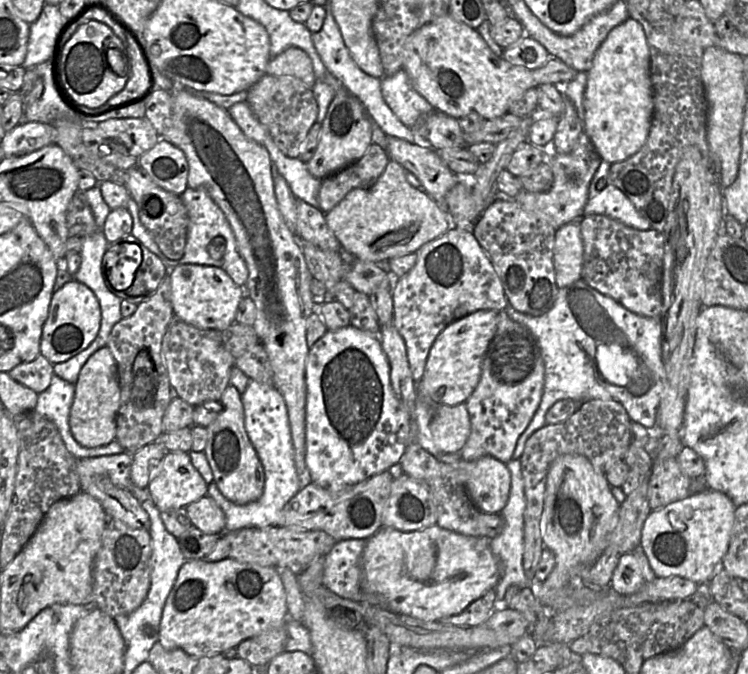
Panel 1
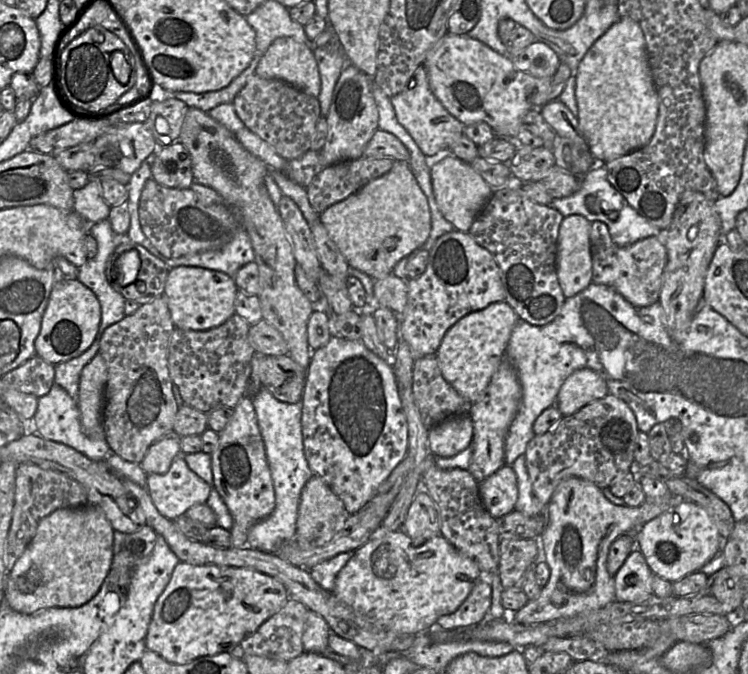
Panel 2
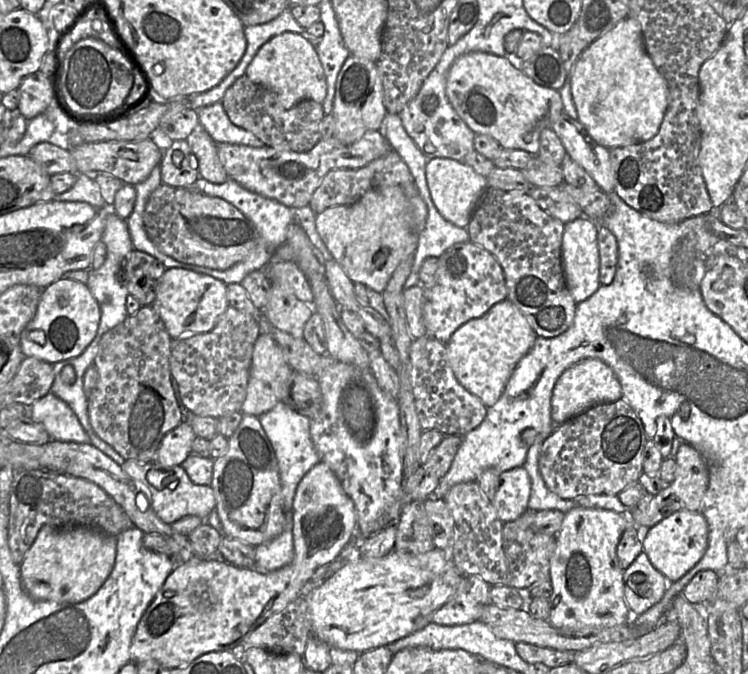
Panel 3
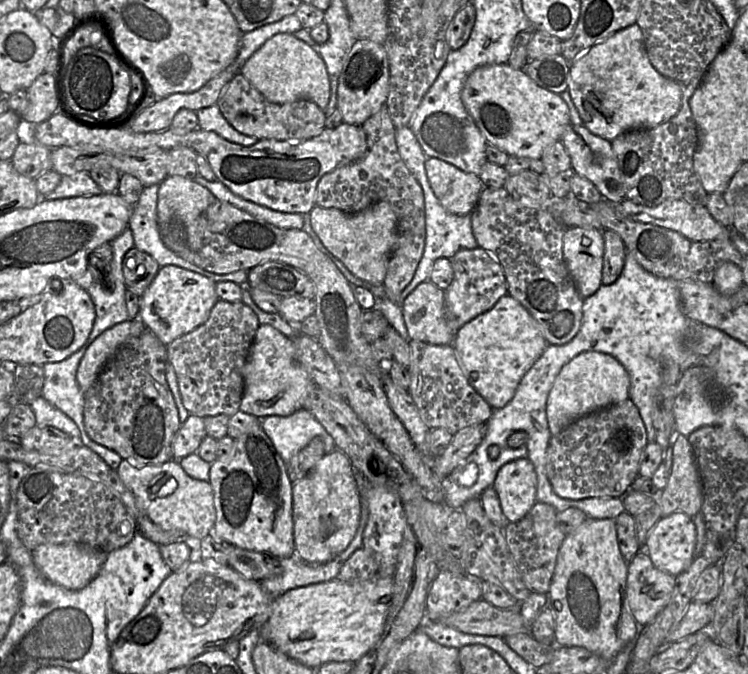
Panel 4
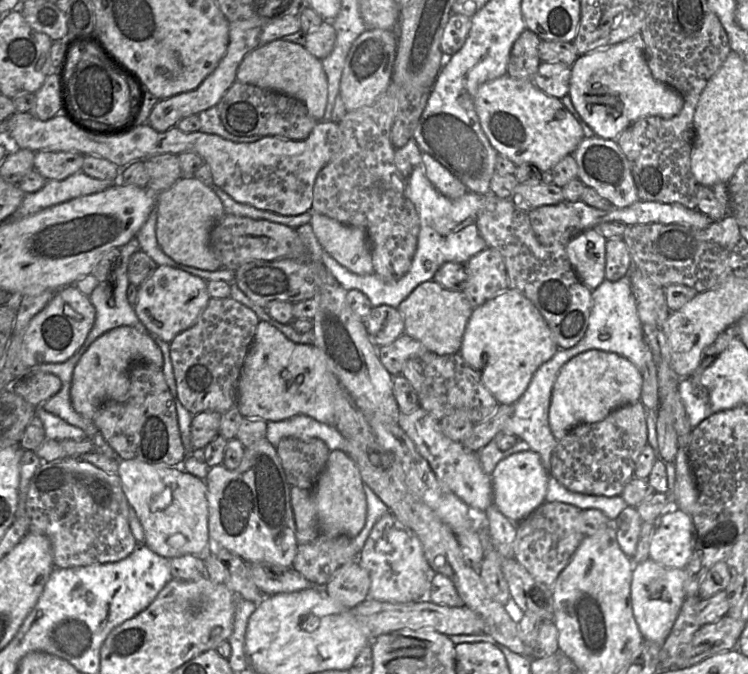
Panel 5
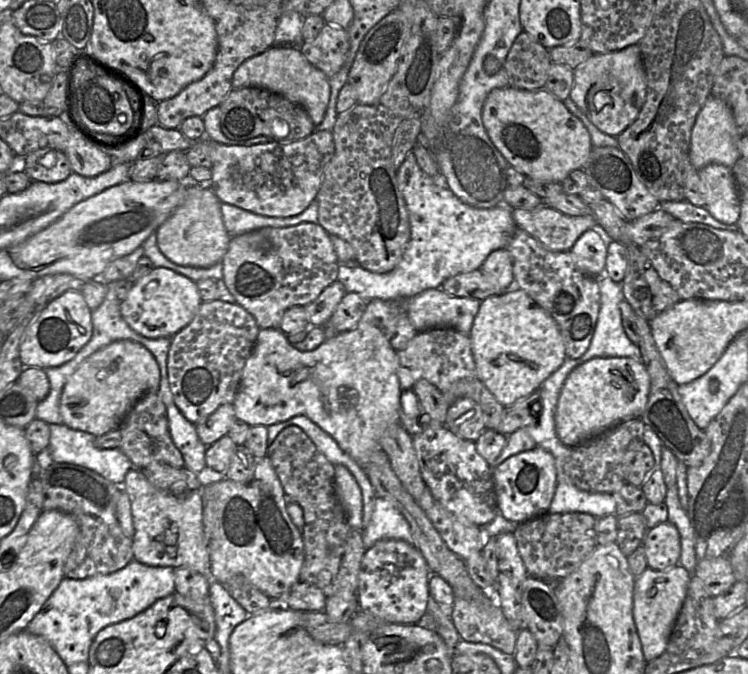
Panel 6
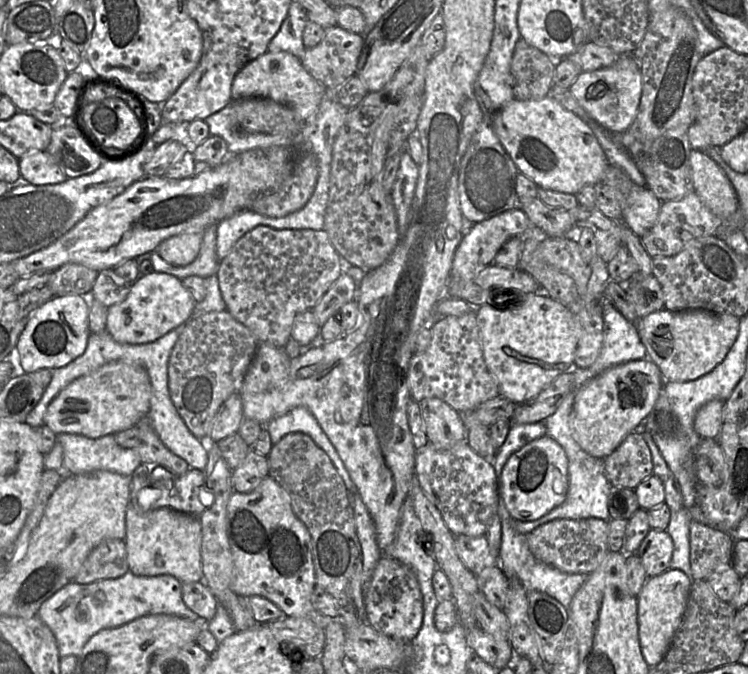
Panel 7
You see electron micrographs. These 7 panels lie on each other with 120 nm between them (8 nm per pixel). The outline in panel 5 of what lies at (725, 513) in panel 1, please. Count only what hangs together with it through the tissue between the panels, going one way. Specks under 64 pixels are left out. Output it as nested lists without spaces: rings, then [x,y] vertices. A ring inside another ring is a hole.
[[[679,509],[665,511],[657,520],[649,545],[650,559],[665,568],[684,569],[693,553],[692,518]]]

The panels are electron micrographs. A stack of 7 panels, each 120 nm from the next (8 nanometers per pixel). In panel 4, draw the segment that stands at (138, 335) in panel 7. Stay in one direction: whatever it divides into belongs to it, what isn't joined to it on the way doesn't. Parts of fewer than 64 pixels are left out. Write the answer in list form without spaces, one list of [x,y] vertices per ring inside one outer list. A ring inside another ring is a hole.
[[[174,265],[160,267],[140,298],[138,318],[168,346],[175,339],[192,332],[207,321],[213,306],[219,300],[215,286],[213,280],[196,272]]]

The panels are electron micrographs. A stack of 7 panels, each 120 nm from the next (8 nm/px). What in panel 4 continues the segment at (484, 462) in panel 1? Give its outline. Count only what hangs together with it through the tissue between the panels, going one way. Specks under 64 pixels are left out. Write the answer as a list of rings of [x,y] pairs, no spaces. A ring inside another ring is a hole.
[[[526,457],[506,463],[499,469],[493,488],[507,520],[519,521],[537,502],[537,475],[532,462]]]

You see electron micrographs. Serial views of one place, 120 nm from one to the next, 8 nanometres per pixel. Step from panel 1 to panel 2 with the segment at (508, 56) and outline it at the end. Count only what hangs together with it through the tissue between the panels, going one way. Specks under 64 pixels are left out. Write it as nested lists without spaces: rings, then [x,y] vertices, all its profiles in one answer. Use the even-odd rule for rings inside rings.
[[[539,41],[527,46],[519,55],[511,55],[510,59],[517,69],[538,78],[553,77],[561,63],[557,54]]]

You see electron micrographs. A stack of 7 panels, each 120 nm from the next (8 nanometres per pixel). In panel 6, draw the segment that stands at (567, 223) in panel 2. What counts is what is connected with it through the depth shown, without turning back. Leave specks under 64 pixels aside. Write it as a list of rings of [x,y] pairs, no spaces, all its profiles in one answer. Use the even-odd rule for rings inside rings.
[[[592,229],[585,231],[575,242],[571,248],[572,256],[579,269],[590,276],[599,277],[605,274],[606,257],[608,247],[606,238],[602,238],[600,234]]]

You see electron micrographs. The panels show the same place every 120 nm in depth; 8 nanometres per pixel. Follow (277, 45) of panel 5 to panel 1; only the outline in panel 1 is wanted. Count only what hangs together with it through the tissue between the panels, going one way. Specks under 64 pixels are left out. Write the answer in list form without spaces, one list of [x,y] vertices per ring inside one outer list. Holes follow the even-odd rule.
[[[291,46],[278,55],[270,58],[266,74],[275,76],[293,76],[312,88],[316,82],[312,60],[299,47]]]

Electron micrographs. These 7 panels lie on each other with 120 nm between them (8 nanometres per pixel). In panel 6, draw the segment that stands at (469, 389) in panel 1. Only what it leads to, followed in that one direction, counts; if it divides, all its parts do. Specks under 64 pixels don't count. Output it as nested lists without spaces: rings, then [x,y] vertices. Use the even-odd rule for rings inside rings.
[[[522,289],[481,300],[469,337],[476,377],[504,407],[535,392],[567,358],[555,320]]]

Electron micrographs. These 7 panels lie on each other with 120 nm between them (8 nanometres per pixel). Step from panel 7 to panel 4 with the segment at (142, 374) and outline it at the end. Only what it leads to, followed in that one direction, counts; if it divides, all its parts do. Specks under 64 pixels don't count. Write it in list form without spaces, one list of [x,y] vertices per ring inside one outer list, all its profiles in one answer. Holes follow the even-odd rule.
[[[129,319],[105,330],[89,345],[83,355],[76,374],[76,380],[82,393],[97,379],[106,362],[117,348],[127,339],[137,337],[146,329],[140,319]]]

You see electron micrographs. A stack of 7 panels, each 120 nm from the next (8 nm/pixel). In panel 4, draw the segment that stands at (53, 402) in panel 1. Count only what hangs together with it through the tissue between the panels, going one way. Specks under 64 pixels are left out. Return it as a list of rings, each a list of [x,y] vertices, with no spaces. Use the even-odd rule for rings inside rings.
[[[41,396],[32,402],[30,407],[34,412],[36,425],[39,428],[54,427],[75,439],[81,439],[76,423]]]

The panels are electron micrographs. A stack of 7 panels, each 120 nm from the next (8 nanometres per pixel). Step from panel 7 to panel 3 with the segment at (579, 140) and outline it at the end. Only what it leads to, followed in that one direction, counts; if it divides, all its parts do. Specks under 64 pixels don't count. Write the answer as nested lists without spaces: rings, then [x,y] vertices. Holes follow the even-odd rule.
[[[481,51],[468,52],[454,61],[446,81],[446,95],[454,110],[475,134],[494,138],[502,148],[523,150],[534,155],[539,153],[542,130],[552,129],[552,123],[564,111],[559,90],[537,84],[512,65],[506,56]]]

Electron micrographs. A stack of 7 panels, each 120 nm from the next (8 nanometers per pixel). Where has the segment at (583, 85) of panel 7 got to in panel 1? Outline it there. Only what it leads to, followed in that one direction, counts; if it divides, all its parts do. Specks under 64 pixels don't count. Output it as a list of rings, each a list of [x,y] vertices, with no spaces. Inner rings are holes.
[[[629,17],[614,27],[596,50],[592,66],[587,71],[583,105],[583,131],[602,160],[610,164],[622,162],[636,154],[646,142],[653,118],[654,98],[650,78],[650,52],[643,27],[636,20]]]

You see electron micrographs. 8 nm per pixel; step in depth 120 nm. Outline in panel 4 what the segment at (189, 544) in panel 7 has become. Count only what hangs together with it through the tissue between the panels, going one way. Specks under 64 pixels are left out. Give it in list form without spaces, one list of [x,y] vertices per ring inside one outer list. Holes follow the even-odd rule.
[[[122,459],[117,473],[139,502],[144,516],[162,529],[181,530],[199,540],[213,531],[216,511],[210,483],[188,476],[177,460],[163,464],[133,465]]]

